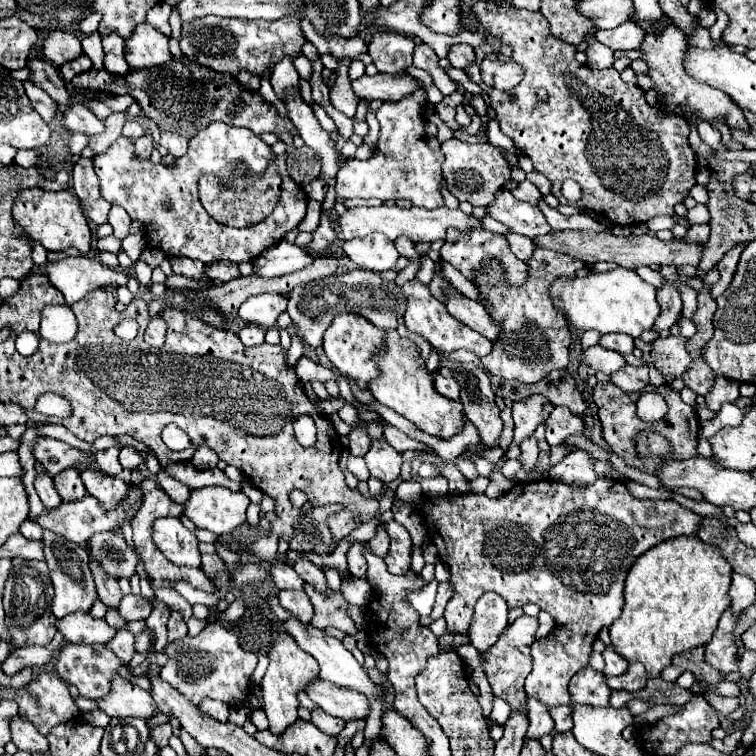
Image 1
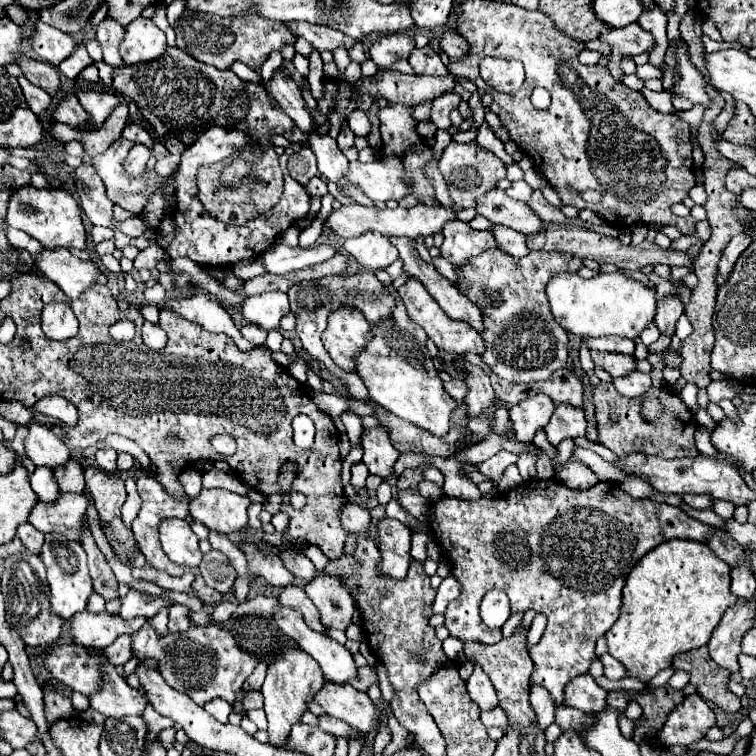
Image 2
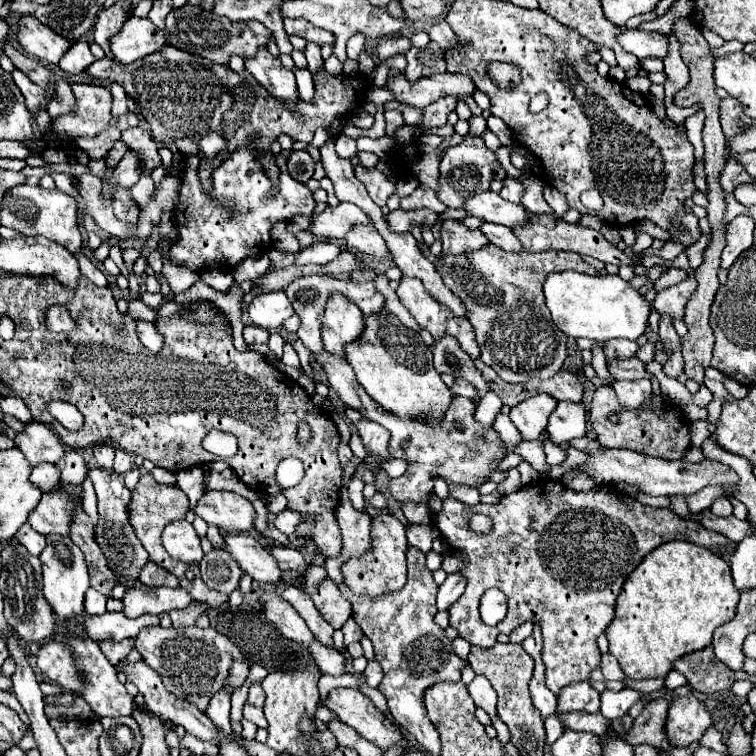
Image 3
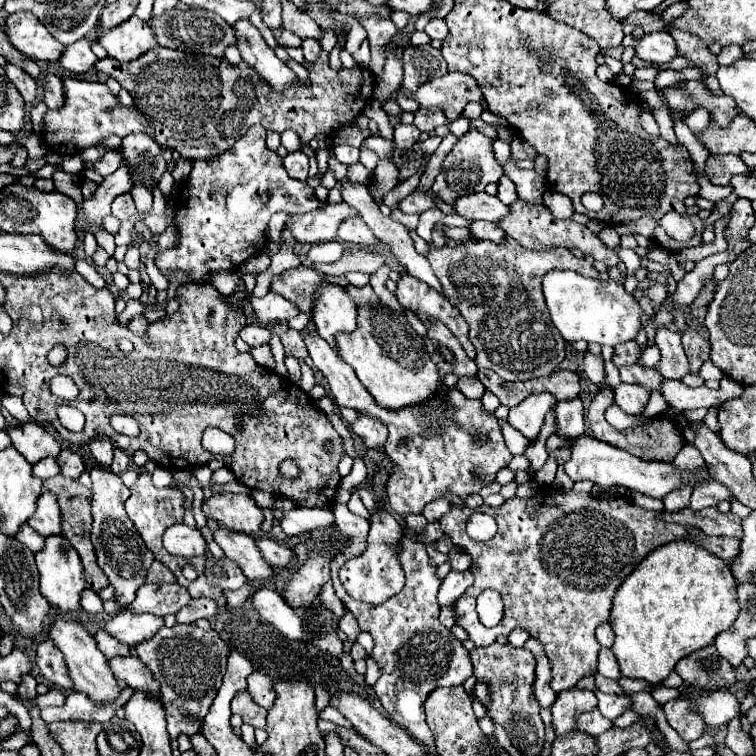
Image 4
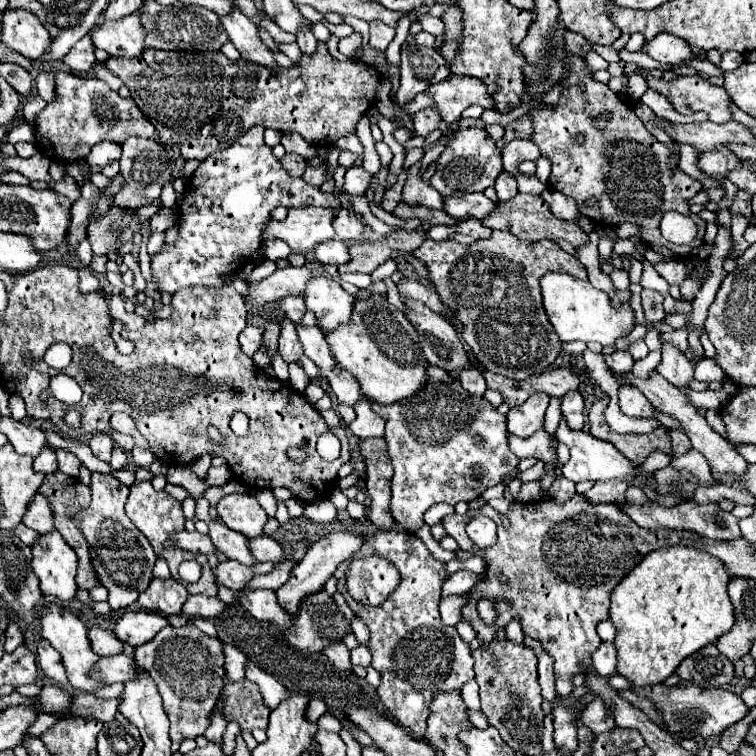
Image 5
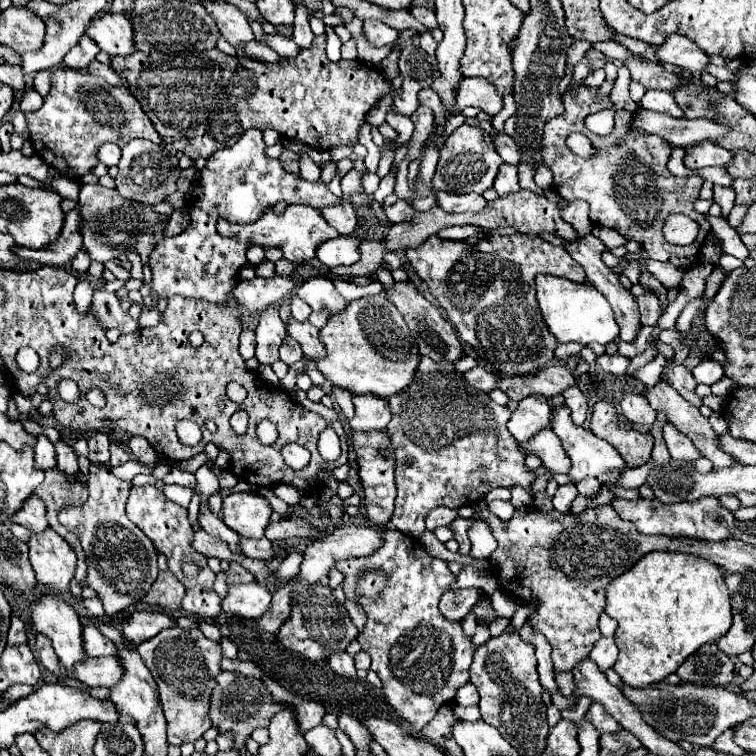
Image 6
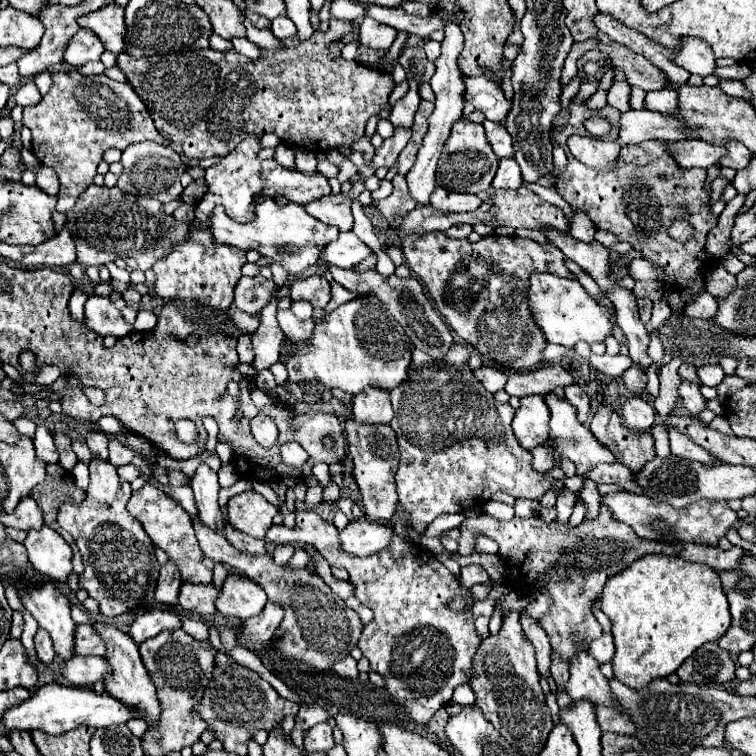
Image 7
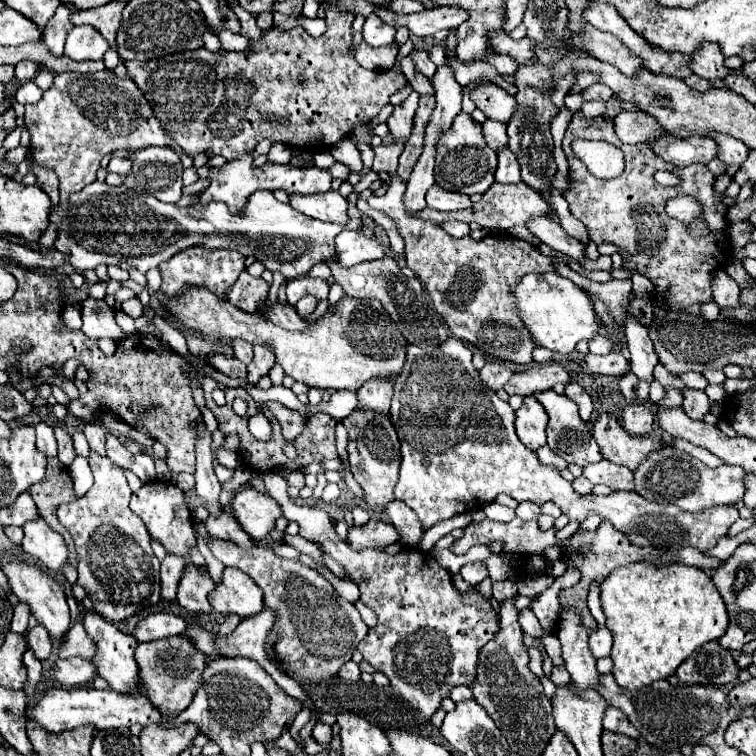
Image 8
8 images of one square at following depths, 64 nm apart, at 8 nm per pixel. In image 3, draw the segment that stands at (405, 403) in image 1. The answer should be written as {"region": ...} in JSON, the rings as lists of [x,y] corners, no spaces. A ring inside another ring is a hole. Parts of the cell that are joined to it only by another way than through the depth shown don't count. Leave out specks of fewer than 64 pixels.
{"region":[[[378,310],[364,316],[360,338],[346,344],[344,354],[354,368],[358,382],[384,410],[400,418],[422,418],[432,424],[444,416],[452,394],[432,366],[432,352],[420,334],[406,328],[392,312]]]}

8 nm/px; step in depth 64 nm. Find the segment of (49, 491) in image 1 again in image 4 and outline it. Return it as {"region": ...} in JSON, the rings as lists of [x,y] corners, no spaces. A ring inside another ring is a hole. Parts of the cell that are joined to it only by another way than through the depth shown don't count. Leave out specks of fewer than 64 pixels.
{"region":[[[50,456],[38,460],[36,466],[34,466],[34,476],[40,478],[40,480],[48,480],[48,478],[56,476],[58,472],[60,472],[60,468],[56,464],[56,458],[50,458]]]}

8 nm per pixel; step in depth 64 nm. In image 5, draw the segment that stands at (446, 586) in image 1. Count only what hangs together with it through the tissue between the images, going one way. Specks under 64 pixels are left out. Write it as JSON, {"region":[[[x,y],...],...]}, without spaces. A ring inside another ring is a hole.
{"region":[[[460,570],[456,574],[452,574],[442,588],[442,596],[450,596],[450,594],[464,594],[468,590],[472,590],[476,584],[480,582],[480,576],[468,570]]]}

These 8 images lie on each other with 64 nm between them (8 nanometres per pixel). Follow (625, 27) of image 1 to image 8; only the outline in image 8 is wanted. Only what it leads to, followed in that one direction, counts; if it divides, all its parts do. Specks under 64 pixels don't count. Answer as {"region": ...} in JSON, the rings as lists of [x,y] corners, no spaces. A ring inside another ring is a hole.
{"region":[[[706,44],[698,52],[694,52],[690,68],[694,70],[694,74],[698,74],[700,78],[706,78],[706,80],[714,80],[714,78],[724,80],[732,72],[724,64],[724,54],[718,44]]]}

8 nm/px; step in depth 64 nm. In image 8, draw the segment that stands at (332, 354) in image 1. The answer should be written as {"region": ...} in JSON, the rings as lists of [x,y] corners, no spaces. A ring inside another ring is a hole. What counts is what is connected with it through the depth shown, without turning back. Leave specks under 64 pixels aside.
{"region":[[[294,278],[288,282],[286,298],[288,298],[290,306],[294,306],[306,294],[314,294],[314,296],[320,296],[320,300],[326,300],[328,298],[328,282],[320,280],[320,278]]]}

